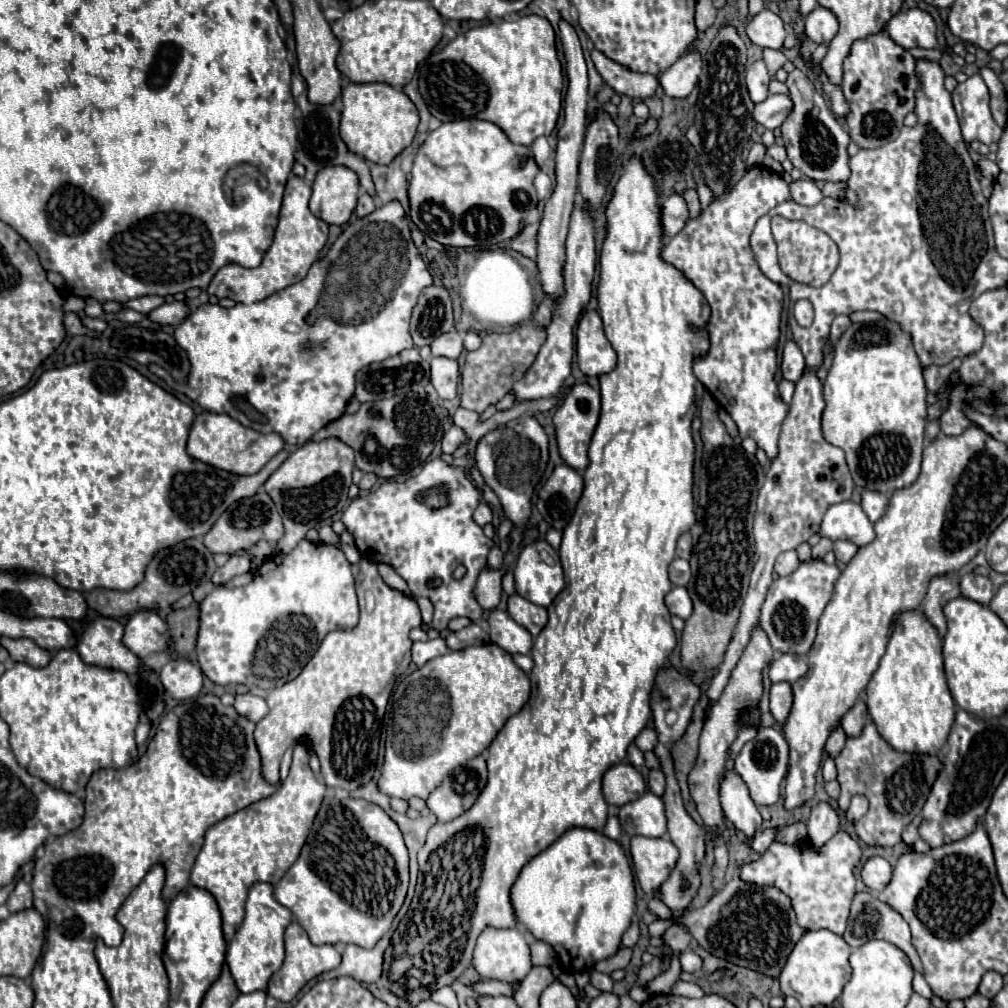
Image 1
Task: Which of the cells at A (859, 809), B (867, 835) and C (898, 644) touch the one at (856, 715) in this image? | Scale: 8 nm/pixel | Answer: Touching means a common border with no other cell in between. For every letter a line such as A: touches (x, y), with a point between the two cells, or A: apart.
A: apart
B: touches (858, 732)
C: touches (866, 706)

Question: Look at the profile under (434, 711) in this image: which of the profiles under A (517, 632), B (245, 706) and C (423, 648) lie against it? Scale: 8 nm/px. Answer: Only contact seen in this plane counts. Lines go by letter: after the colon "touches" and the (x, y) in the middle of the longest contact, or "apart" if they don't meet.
A: touches (501, 647)
B: apart
C: touches (430, 659)

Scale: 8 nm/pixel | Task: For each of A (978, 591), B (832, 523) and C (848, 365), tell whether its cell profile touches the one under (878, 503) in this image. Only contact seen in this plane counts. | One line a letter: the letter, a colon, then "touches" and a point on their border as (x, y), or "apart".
A: apart
B: touches (864, 511)
C: touches (874, 490)

